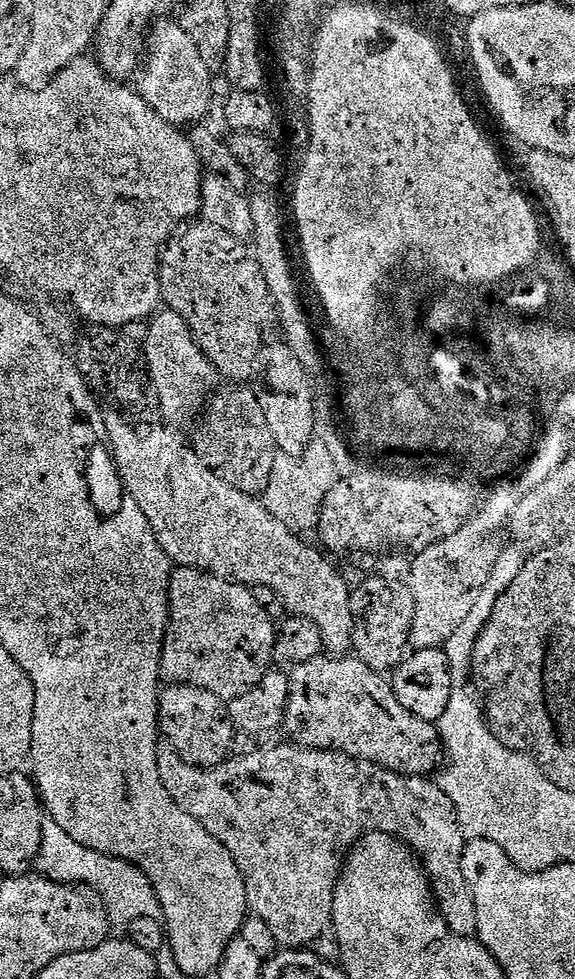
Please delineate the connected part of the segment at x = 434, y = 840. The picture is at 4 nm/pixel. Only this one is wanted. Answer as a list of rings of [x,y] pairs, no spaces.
[[[295,742],[287,743],[276,744],[273,748],[264,748],[261,752],[248,752],[245,756],[233,755],[212,768],[199,768],[190,765],[181,760],[179,754],[173,750],[165,750],[166,752],[160,750],[156,754],[156,761],[160,767],[160,777],[164,783],[164,788],[170,794],[170,798],[174,798],[174,802],[178,802],[178,806],[182,806],[182,810],[186,810],[196,819],[228,851],[230,858],[234,858],[234,862],[244,879],[249,909],[253,913],[256,911],[257,918],[268,927],[269,934],[280,943],[279,947],[284,950],[307,950],[316,956],[321,956],[325,962],[332,962],[337,959],[336,927],[332,921],[332,895],[336,893],[336,882],[340,878],[340,870],[344,866],[344,861],[352,845],[365,832],[375,832],[377,830],[389,832],[416,853],[429,881],[431,881],[436,910],[446,922],[448,929],[459,936],[475,937],[476,911],[474,910],[472,896],[468,893],[468,887],[462,878],[462,870],[460,869],[460,855],[464,852],[466,836],[462,831],[462,824],[456,815],[456,810],[452,807],[450,798],[445,794],[443,787],[439,783],[431,784],[431,779],[423,776],[403,776],[397,772],[386,770],[377,764],[371,764],[365,760],[355,760],[353,756],[343,756],[341,752],[327,752],[321,748],[301,748]]]

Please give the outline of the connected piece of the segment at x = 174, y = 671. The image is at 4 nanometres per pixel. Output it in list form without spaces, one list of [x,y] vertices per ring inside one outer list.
[[[177,567],[169,582],[169,620],[160,675],[173,684],[201,687],[222,701],[233,700],[269,671],[276,631],[274,619],[259,605],[249,585],[200,568]]]

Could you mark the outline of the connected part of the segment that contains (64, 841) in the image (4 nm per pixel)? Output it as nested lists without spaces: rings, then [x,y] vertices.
[[[53,831],[46,840],[46,856],[48,852],[48,868],[46,875],[52,880],[62,880],[70,884],[85,884],[90,886],[102,898],[106,906],[109,917],[113,921],[121,920],[121,925],[127,926],[132,920],[143,916],[159,917],[160,900],[156,897],[156,891],[152,889],[152,883],[146,878],[146,874],[137,864],[130,863],[129,860],[120,860],[117,856],[107,856],[93,848],[86,848],[83,844],[78,844],[71,840],[65,832]]]

